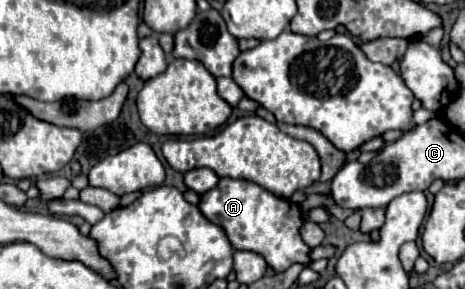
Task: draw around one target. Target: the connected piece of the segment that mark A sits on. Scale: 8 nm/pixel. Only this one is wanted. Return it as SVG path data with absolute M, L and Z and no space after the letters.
M220 178L212 190L200 196L198 208L212 224L224 228L234 250L250 250L264 256L268 266L276 272L284 272L294 262L312 262L308 258L310 248L300 236L300 228L304 224L302 208L288 198L274 196L256 182Z

